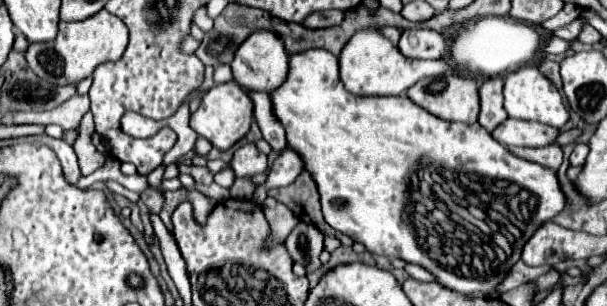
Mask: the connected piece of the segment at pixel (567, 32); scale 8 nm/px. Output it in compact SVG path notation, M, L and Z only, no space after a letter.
M576 18L576 20L574 20L574 22L570 22L568 26L564 26L564 28L556 30L556 32L554 32L554 36L560 36L560 38L564 38L564 40L576 40L584 24L588 24L588 22L586 22L586 18Z

